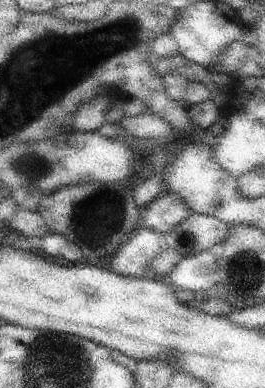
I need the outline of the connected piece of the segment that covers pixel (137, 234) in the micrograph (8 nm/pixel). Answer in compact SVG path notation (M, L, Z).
M142 226L130 228L130 234L126 234L126 240L120 244L110 270L124 278L148 278L150 264L162 250L166 250L162 234Z

